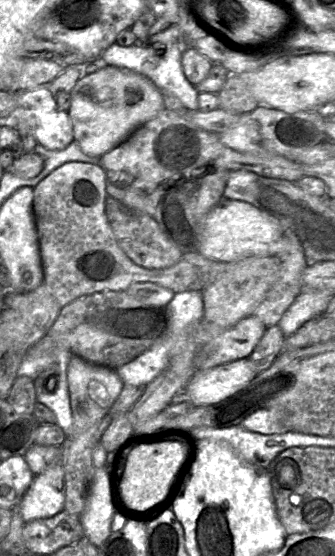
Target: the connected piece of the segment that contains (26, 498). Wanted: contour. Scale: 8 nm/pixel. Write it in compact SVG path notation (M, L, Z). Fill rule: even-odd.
M58 461L34 477L19 502L19 510L22 519L27 523L58 514L64 510L64 504L64 468L62 461Z

